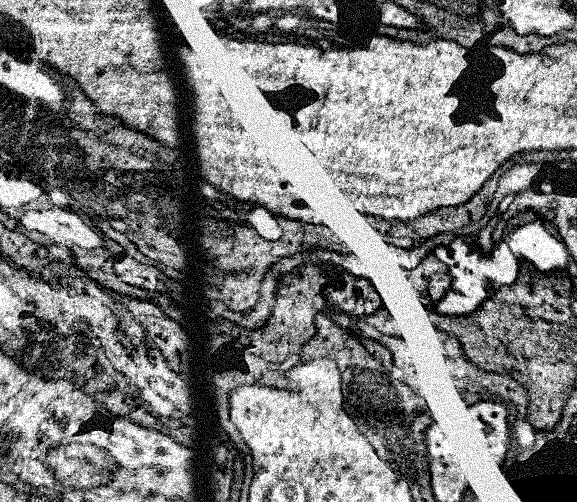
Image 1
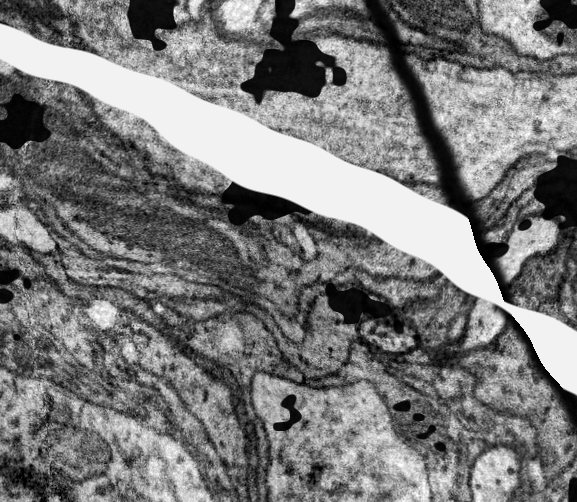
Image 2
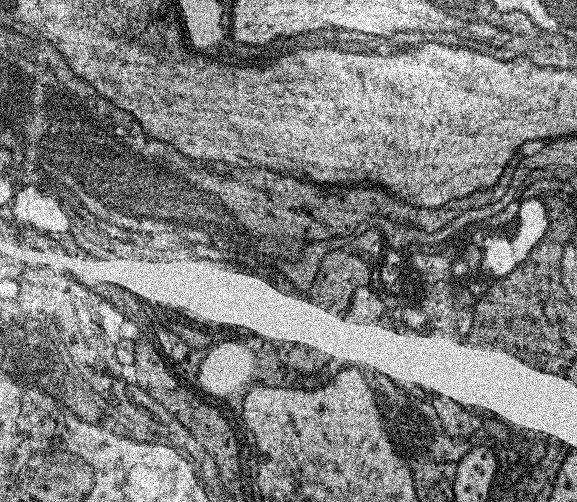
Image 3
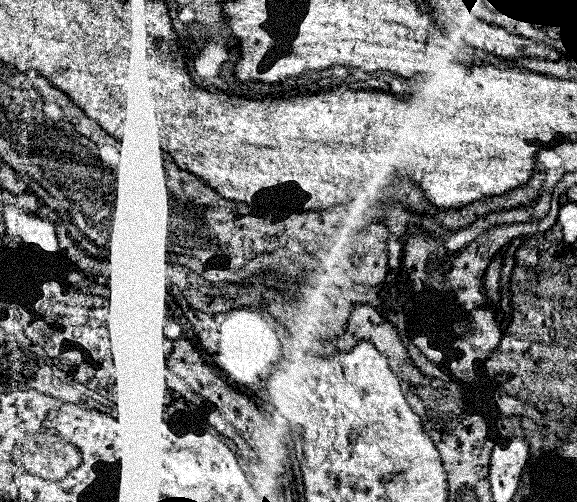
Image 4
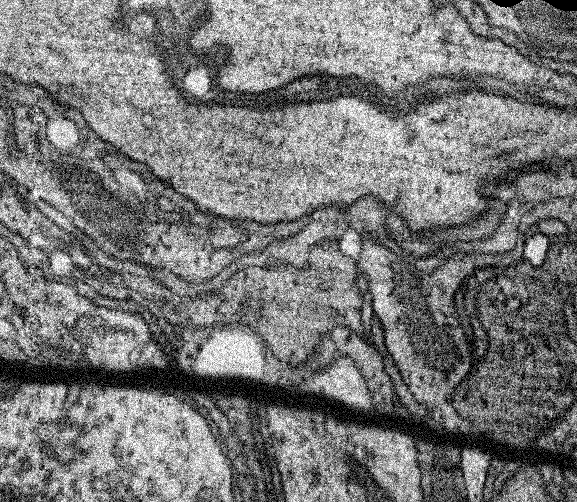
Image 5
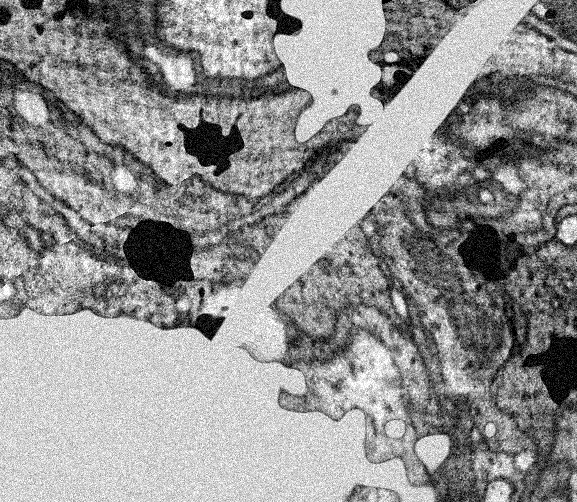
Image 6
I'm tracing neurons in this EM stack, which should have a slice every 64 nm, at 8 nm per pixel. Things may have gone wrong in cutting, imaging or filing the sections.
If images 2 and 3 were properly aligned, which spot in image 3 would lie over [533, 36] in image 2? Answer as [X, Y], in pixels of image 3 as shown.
[552, 20]

